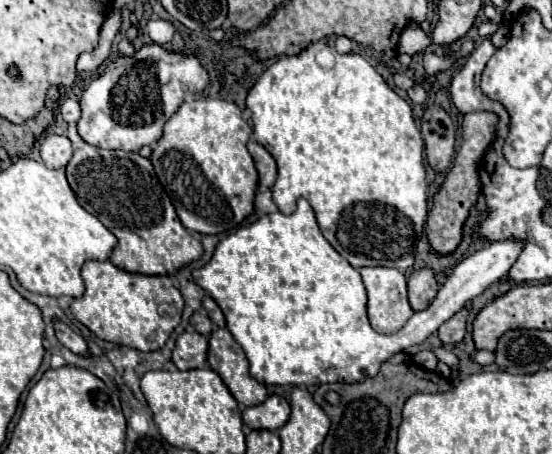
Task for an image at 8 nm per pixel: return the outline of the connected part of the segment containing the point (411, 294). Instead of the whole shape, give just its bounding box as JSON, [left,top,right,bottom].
[408,267,438,311]

